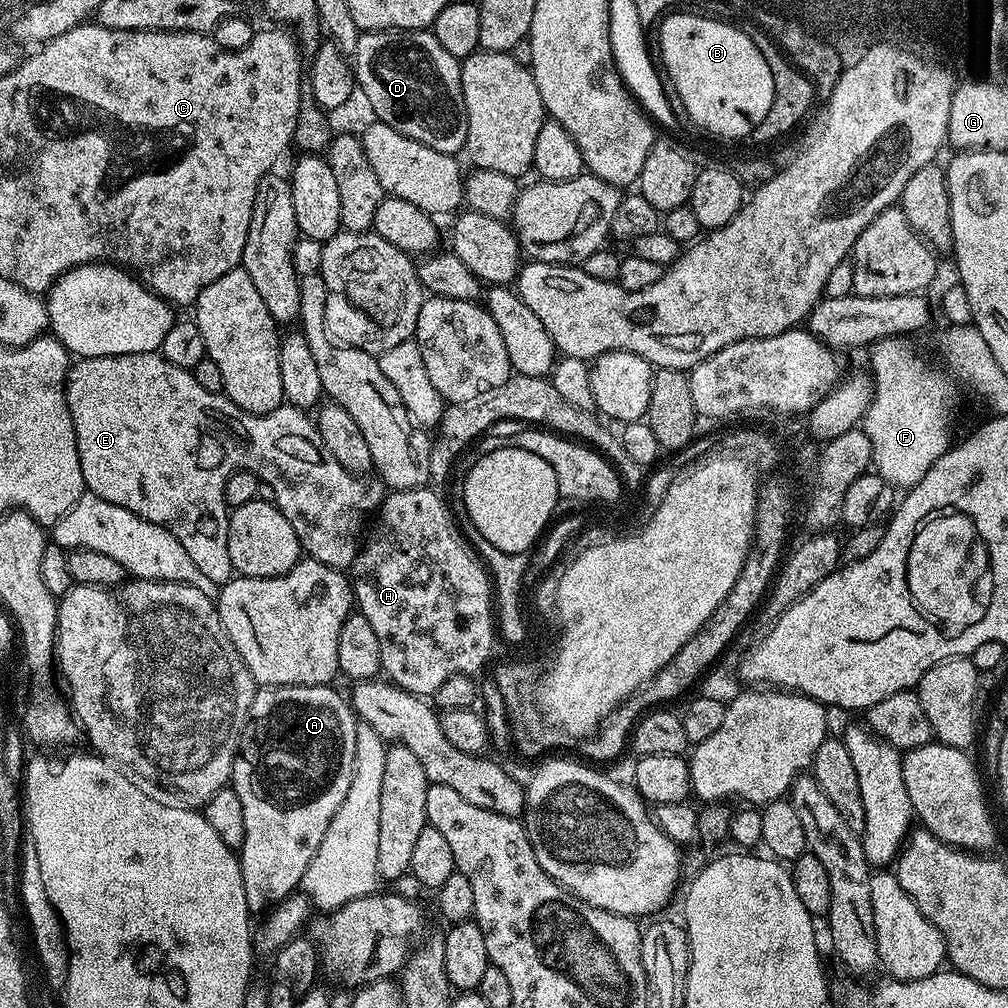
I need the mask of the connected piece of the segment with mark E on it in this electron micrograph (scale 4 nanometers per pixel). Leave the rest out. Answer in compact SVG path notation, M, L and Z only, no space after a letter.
M156 352L77 359L69 367L68 381L64 384L64 389L66 390L66 402L70 406L70 418L76 427L76 445L78 446L78 458L82 462L85 489L106 502L114 502L114 506L122 506L126 510L146 518L146 522L154 522L158 526L170 530L170 534L174 534L174 538L178 538L178 542L182 542L182 547L186 550L186 554L190 554L191 560L197 564L198 570L202 570L202 574L206 574L206 578L210 578L210 582L218 585L226 583L234 575L228 545L230 509L224 497L226 478L230 478L232 472L252 472L260 477L267 487L269 484L274 491L280 492L281 501L279 500L279 503L286 506L288 520L296 528L301 549L306 550L311 559L320 560L326 566L341 570L351 569L354 558L360 550L366 525L373 513L379 509L380 501L386 495L385 485L379 479L357 478L334 459L334 454L330 454L330 450L326 450L326 446L322 442L322 434L316 428L315 419L305 409L296 408L293 404L285 402L274 411L266 413L265 416L251 416L246 410L238 407L233 400L229 400L227 396L204 389L192 377L189 369L174 366L174 362L166 362L166 358Z

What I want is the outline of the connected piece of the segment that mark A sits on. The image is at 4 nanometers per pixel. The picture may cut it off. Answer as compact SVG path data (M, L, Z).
M327 684L289 688L260 686L254 694L230 781L242 801L246 821L246 838L238 850L238 859L249 913L267 913L300 888L306 866L310 866L318 846L322 846L326 826L338 814L338 806L342 806L352 785L358 717L351 703L334 689Z

